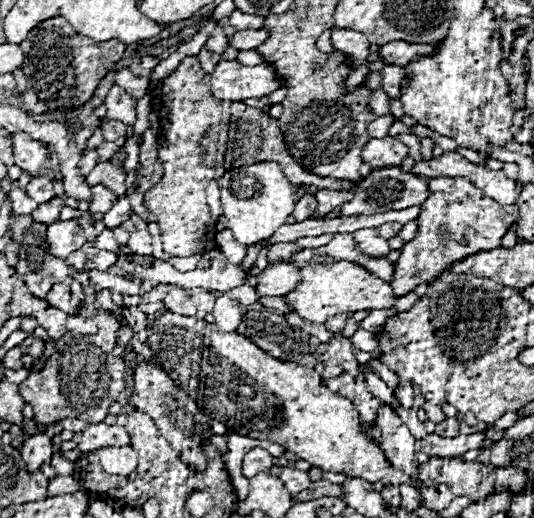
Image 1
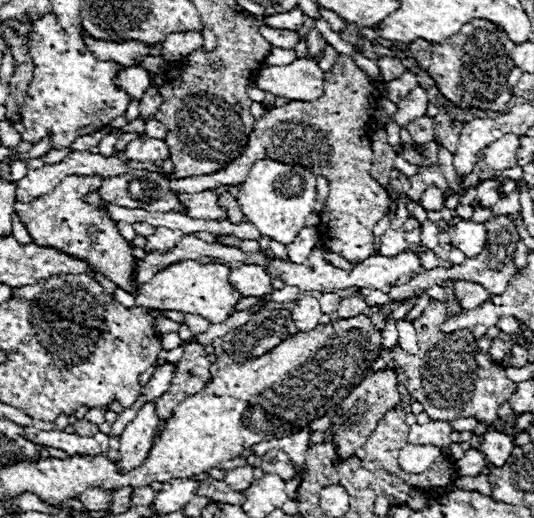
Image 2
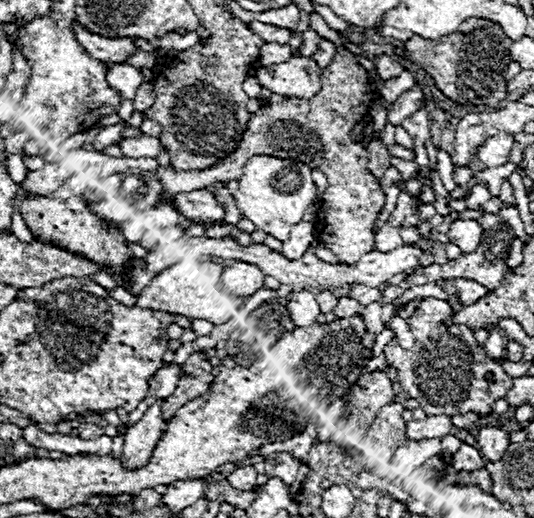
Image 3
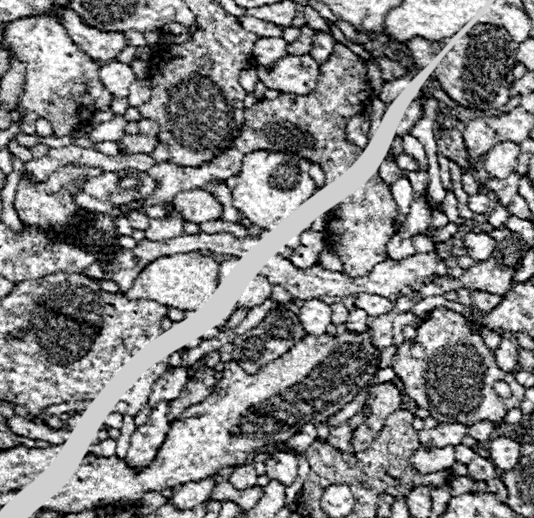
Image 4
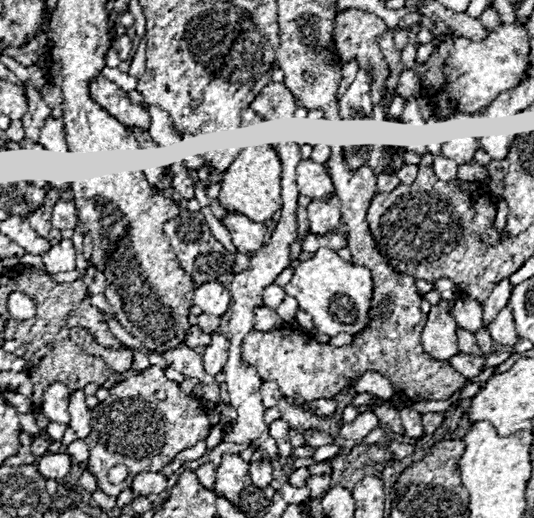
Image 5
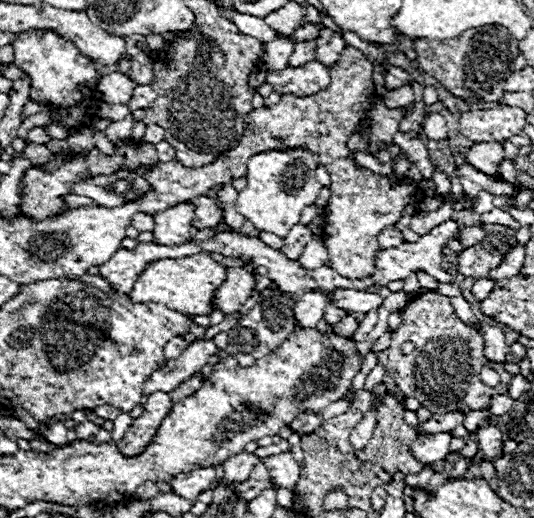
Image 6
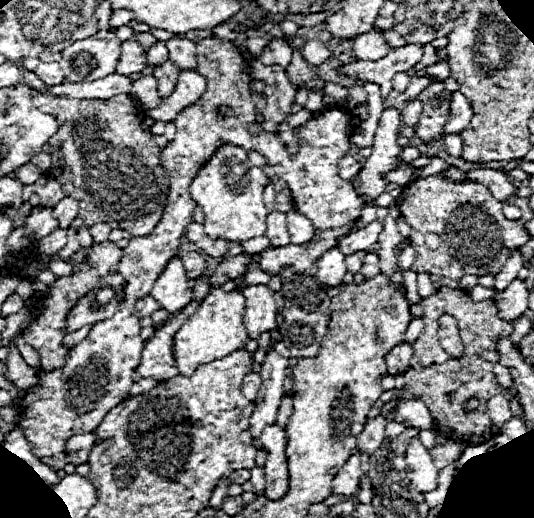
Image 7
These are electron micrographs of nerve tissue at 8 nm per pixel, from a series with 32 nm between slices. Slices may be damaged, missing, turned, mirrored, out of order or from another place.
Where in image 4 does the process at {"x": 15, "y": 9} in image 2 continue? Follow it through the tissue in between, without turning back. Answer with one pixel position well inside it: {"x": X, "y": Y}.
{"x": 10, "y": 7}

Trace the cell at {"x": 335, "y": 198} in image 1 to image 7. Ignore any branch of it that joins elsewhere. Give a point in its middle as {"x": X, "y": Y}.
{"x": 196, "y": 262}

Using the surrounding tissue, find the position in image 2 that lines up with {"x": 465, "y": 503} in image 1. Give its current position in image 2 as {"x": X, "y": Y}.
{"x": 68, "y": 503}

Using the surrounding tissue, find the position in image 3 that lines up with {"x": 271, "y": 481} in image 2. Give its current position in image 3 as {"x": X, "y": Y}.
{"x": 274, "y": 484}

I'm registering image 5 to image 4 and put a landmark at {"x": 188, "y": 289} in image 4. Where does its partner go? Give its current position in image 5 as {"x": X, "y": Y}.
{"x": 242, "y": 189}

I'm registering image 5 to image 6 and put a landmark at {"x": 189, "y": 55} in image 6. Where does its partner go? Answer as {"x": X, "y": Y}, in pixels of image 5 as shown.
{"x": 480, "y": 220}

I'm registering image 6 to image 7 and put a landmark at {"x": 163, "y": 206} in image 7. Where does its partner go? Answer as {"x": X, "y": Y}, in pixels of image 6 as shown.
{"x": 219, "y": 153}

